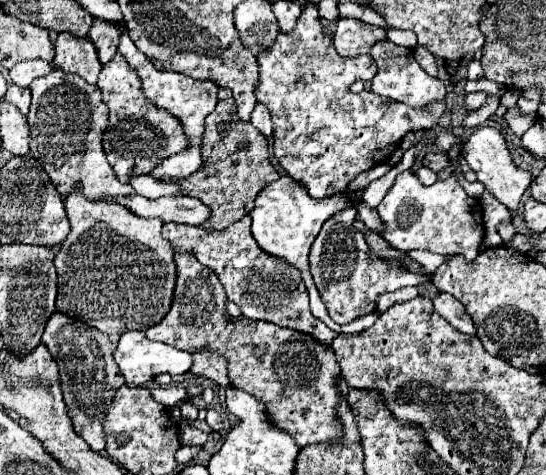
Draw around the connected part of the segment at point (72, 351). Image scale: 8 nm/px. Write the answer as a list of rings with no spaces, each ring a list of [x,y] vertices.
[[[59,312],[51,316],[43,332],[43,344],[47,346],[49,354],[59,366],[59,382],[61,382],[61,392],[63,392],[67,414],[73,422],[75,432],[89,444],[93,452],[103,452],[105,448],[101,416],[109,408],[115,392],[125,384],[113,360],[117,342],[119,342],[117,334],[113,336],[103,334],[95,328],[89,328],[87,324],[79,320],[73,320],[69,316],[59,316]]]

